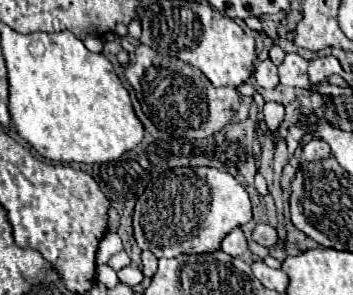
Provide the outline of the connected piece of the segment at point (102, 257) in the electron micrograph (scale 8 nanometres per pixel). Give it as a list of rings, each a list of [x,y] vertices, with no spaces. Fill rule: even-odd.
[[[109,232],[109,234],[105,236],[105,240],[101,242],[101,246],[99,246],[99,252],[97,252],[97,264],[107,264],[109,258],[111,258],[113,254],[117,254],[119,250],[123,250],[123,244],[121,244],[119,234]]]

